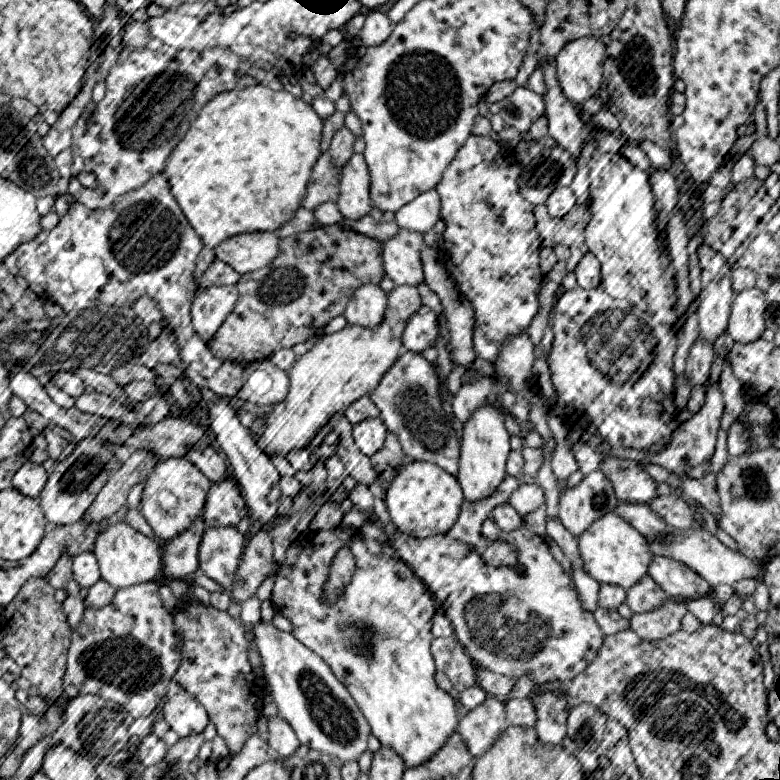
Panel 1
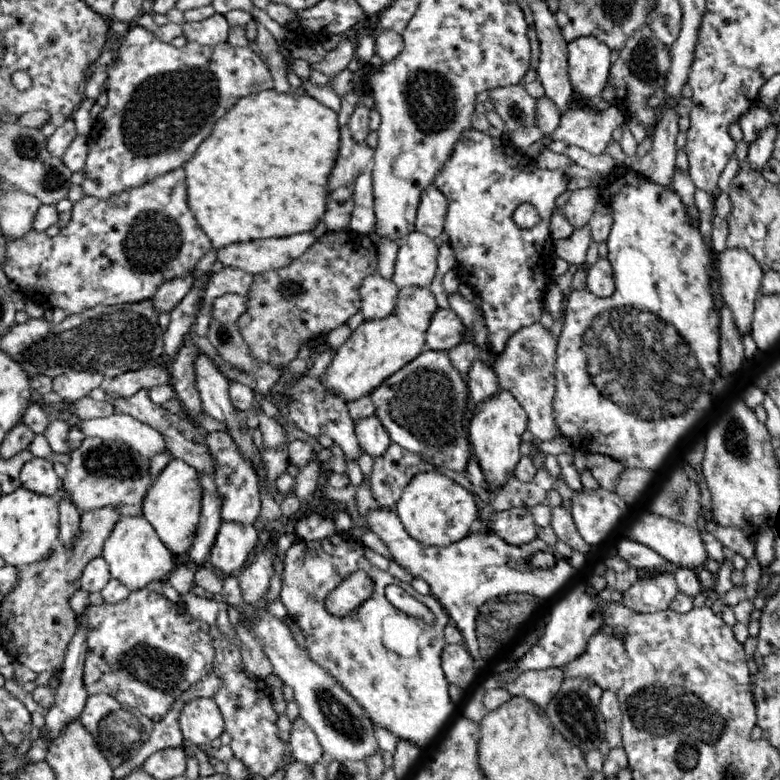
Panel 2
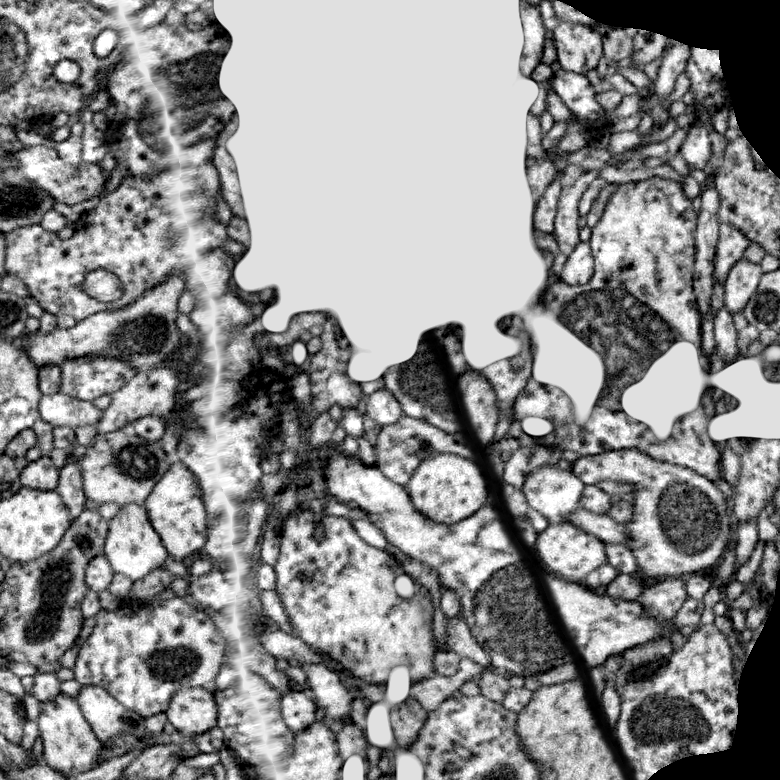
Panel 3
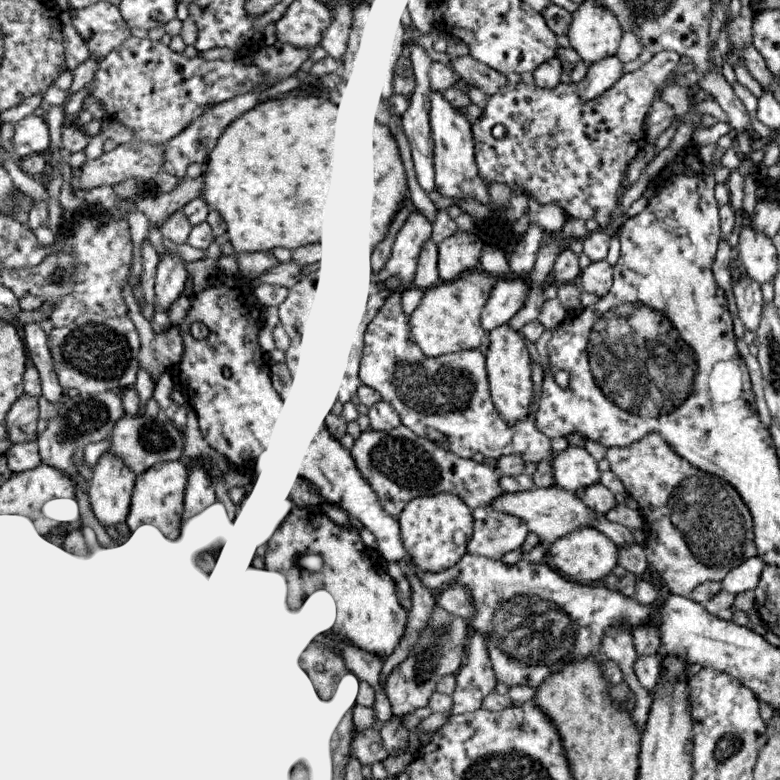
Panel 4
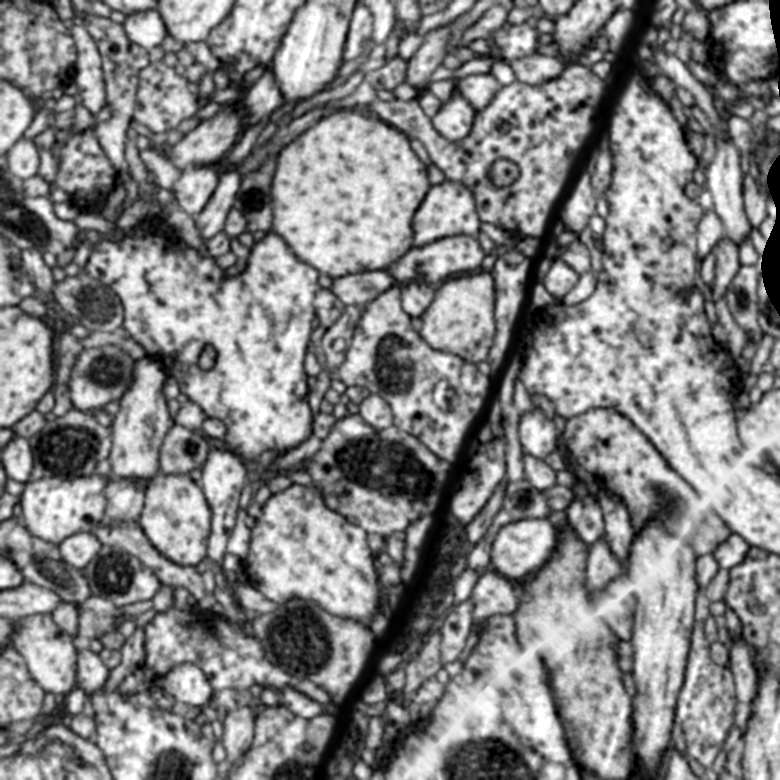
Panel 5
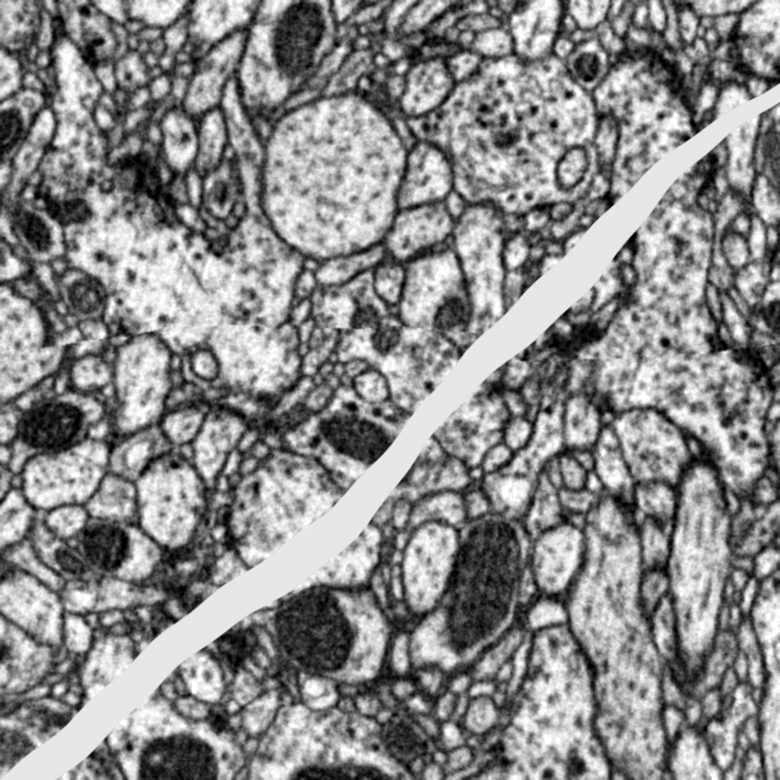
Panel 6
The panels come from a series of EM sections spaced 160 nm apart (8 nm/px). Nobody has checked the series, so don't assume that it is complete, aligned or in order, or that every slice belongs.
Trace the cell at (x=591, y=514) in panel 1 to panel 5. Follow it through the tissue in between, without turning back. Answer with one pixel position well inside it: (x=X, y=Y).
(x=536, y=431)

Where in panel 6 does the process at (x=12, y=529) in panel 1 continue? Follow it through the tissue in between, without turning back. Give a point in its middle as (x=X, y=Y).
(x=73, y=477)

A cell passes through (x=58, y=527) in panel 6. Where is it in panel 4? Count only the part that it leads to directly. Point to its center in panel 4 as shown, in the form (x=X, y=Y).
(x=77, y=547)

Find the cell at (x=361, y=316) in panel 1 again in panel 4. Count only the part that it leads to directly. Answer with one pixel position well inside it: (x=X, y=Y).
(x=402, y=263)

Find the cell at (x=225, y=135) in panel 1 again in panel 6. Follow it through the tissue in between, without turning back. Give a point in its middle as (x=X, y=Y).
(x=333, y=170)

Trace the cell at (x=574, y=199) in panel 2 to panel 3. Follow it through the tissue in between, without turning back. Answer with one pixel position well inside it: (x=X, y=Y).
(x=565, y=230)

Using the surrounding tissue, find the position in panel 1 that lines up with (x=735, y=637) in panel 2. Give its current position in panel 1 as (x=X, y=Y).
(x=749, y=649)

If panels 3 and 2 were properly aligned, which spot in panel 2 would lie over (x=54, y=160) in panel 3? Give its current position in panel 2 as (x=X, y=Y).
(x=47, y=157)

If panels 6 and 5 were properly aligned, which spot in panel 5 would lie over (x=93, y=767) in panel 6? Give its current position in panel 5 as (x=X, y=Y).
(x=81, y=768)

